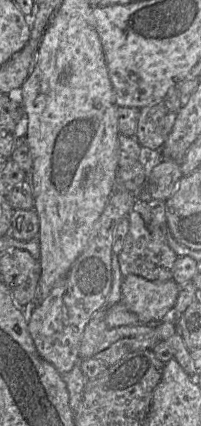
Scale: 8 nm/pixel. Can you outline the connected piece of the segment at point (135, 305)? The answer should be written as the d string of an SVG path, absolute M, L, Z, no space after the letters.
M138 275L125 276L121 284L121 301L125 306L133 313L135 313L142 324L158 323L173 313L173 307L175 305L178 296L178 287L173 278L164 282L152 282Z

